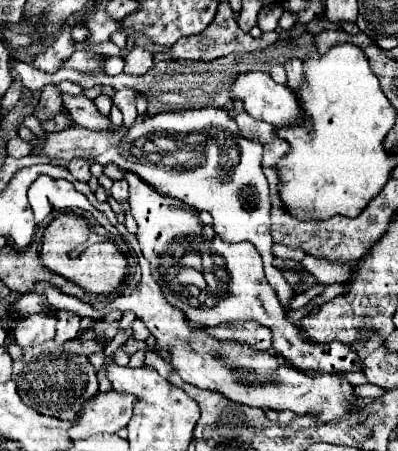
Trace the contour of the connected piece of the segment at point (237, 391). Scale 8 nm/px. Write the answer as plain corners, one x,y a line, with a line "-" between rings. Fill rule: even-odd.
128,237
126,243
130,245
132,253
140,261
142,279
138,287
132,291
132,295
116,297
106,305
106,311
110,309
122,309
122,311
134,311
138,319
144,321
144,325
150,329
150,333
158,339
158,349
170,351
172,367
180,373
180,377
198,387
198,389
210,389
218,391
224,397
228,397
234,403
242,403
248,407
260,407
260,409
274,409
274,411
292,411
296,415
316,415
320,421
334,421
342,419
350,413
356,413
358,399
352,393
352,385
336,375
336,373
304,373
296,367
290,367
284,357
274,357
268,351
254,351
248,345
230,343
230,341
216,341
204,331
194,331
186,323
186,317
182,311
168,305
164,299
160,285
154,281
150,273
150,265
140,253
138,241

